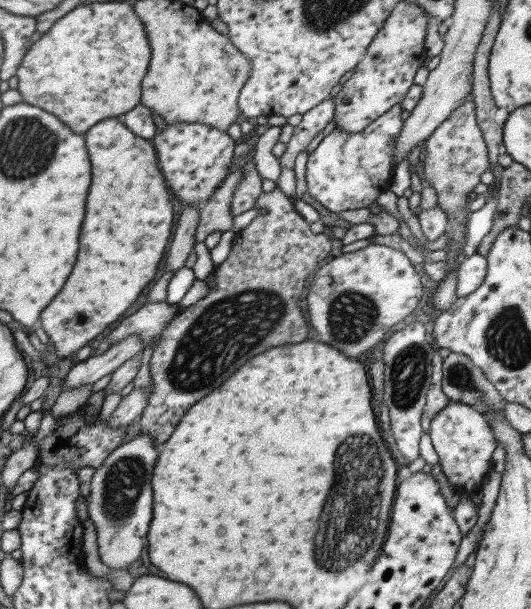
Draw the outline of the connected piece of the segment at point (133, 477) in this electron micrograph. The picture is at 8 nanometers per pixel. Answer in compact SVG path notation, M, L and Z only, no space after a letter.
M142 432L138 437L119 445L107 458L101 466L98 466L93 473L91 480L91 491L88 497L88 518L95 525L95 534L97 536L97 550L101 562L110 569L126 569L131 566L147 546L147 532L151 524L151 492L141 494L145 490L141 488L151 488L151 474L153 466L157 460L157 447L150 434Z

